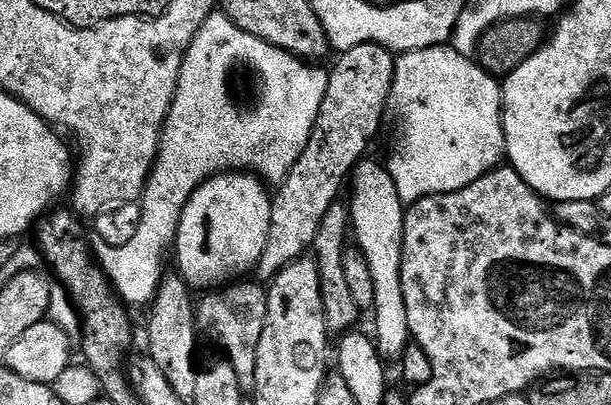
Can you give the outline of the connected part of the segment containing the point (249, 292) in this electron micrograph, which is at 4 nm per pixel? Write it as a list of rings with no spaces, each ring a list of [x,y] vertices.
[[[230,282],[200,296],[196,304],[197,326],[225,350],[224,358],[234,367],[242,388],[252,389],[255,385],[255,361],[259,361],[259,337],[263,337],[263,325],[267,321],[269,293],[260,282],[239,282]]]

